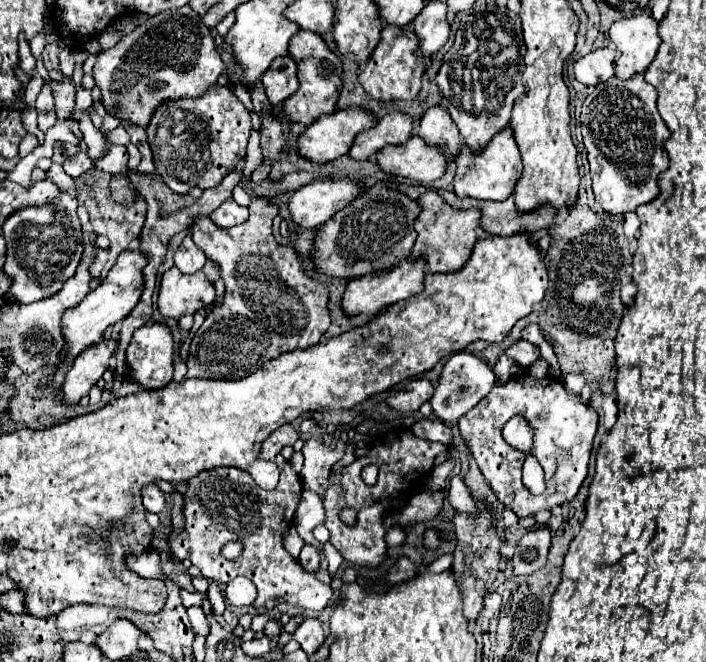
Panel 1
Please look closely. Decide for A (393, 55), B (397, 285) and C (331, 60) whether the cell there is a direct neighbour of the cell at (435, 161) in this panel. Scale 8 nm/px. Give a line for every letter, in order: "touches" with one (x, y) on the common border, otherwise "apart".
A: apart
B: apart
C: apart

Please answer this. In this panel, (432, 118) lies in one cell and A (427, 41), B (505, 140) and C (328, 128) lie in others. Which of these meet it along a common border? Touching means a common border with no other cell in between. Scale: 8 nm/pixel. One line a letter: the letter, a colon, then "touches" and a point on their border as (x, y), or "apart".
A: apart
B: touches (459, 152)
C: apart

